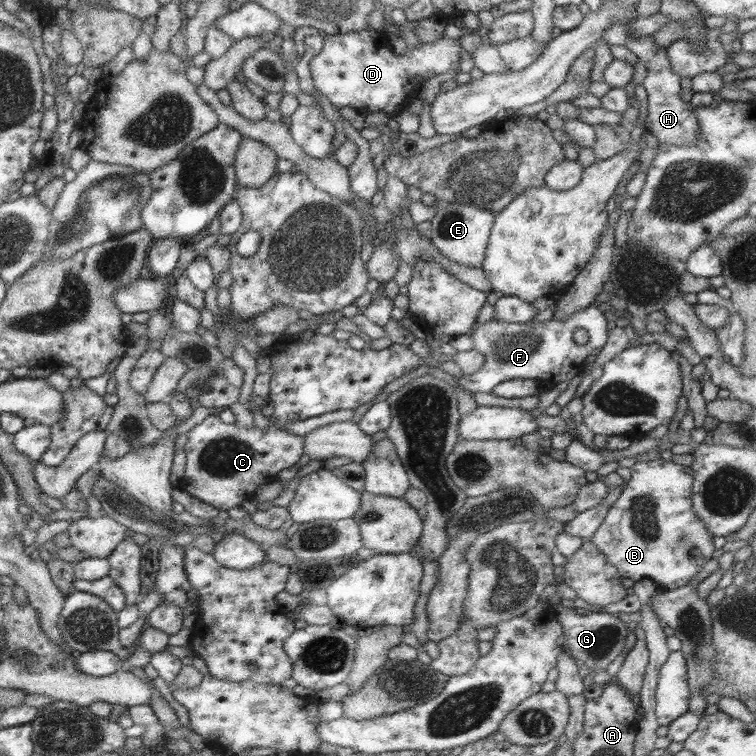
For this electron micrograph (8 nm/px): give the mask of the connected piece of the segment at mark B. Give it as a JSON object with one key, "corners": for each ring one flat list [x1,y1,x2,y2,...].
{"corners":[[660,457,635,462,630,470,631,477,588,540,615,566,623,579,636,583,649,578,662,590,687,585,714,550,714,536,692,508,691,467]]}

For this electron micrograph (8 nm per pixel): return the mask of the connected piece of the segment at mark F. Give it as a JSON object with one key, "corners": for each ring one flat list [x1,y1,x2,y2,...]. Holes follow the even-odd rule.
{"corners":[[587,306,579,311,572,312,565,320,545,320,544,322,529,323,519,322,501,322,496,318,491,318,485,321,483,325,471,333,471,340,473,342,472,350,479,352,483,356,483,367,480,367,477,372,471,375,465,375,461,379,457,379,457,384,460,384,463,390,474,392,492,392,492,388,497,386,500,382,513,379,533,379,536,380,544,390,551,389,559,382,571,380,575,375,579,375,584,368,585,358,591,355,597,355,601,351,601,347,607,340,607,326,605,316,597,306],[576,328,583,328,588,332,588,341,582,344,581,347,575,344,572,339,573,331]]}

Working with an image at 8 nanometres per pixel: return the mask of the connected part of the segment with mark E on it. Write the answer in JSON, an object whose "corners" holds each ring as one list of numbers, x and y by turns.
{"corners":[[446,202,436,209,435,216,429,221,431,225,427,236,431,245,447,259,457,265,481,267,485,259,485,250,495,214,475,206,457,202]]}

